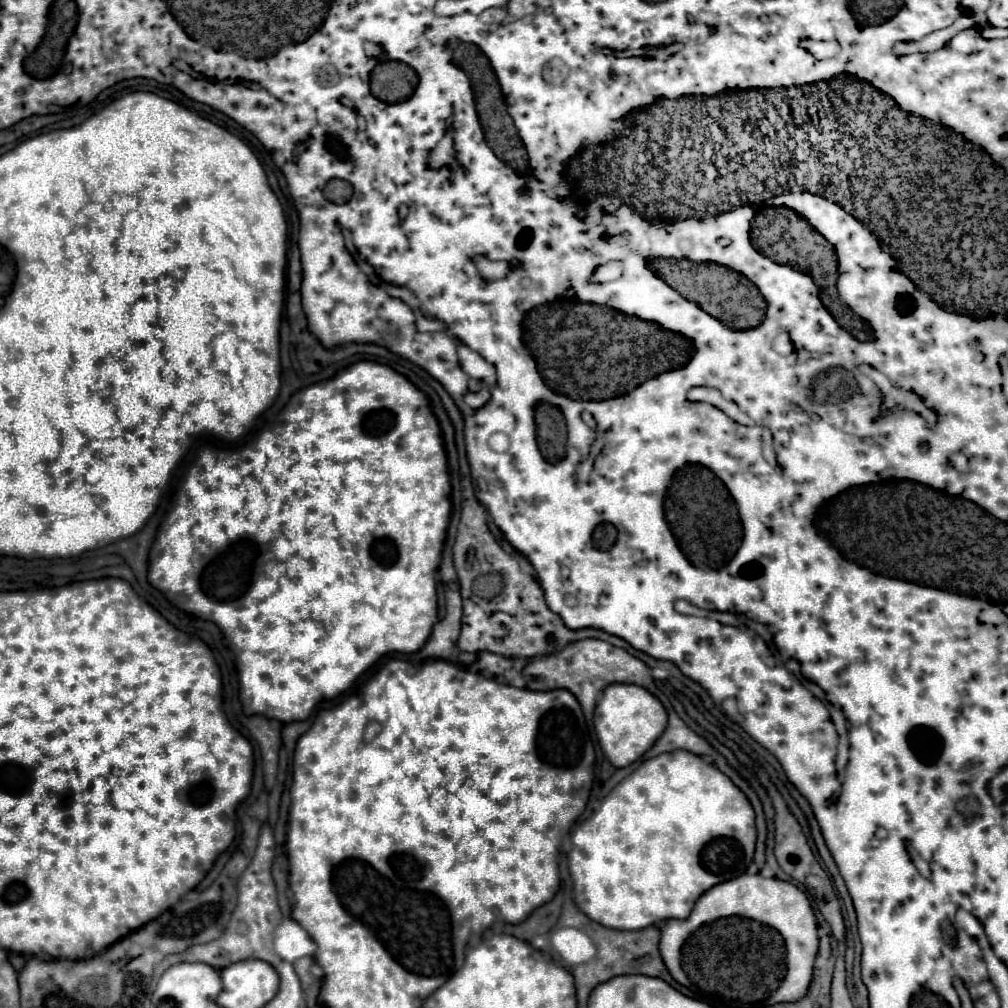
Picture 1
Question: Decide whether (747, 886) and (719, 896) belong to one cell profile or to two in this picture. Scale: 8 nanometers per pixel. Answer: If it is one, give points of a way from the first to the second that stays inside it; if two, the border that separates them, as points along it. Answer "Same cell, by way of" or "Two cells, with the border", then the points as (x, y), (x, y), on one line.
Same cell, by way of (734, 885)

